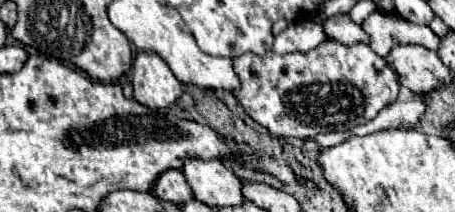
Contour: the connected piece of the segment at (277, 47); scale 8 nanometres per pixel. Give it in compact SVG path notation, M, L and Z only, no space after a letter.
M319 17L299 19L299 21L293 21L274 38L273 51L279 55L293 53L293 51L311 51L325 39L327 39L327 35L321 27Z

